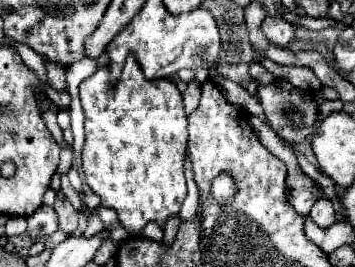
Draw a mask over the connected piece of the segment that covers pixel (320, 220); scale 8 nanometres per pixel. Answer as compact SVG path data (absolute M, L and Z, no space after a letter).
M317 201L313 207L311 207L311 219L319 225L319 227L331 227L337 219L335 219L335 211L333 211L333 205L329 201Z

